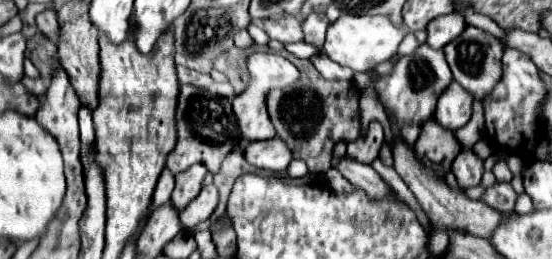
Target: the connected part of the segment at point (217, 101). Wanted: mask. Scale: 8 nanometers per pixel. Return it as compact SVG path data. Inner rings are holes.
M181 86L179 106L177 106L177 146L167 156L167 168L173 174L183 172L195 162L205 164L209 172L215 174L223 158L235 148L237 138L239 138L239 128L227 98L215 96L195 86Z

